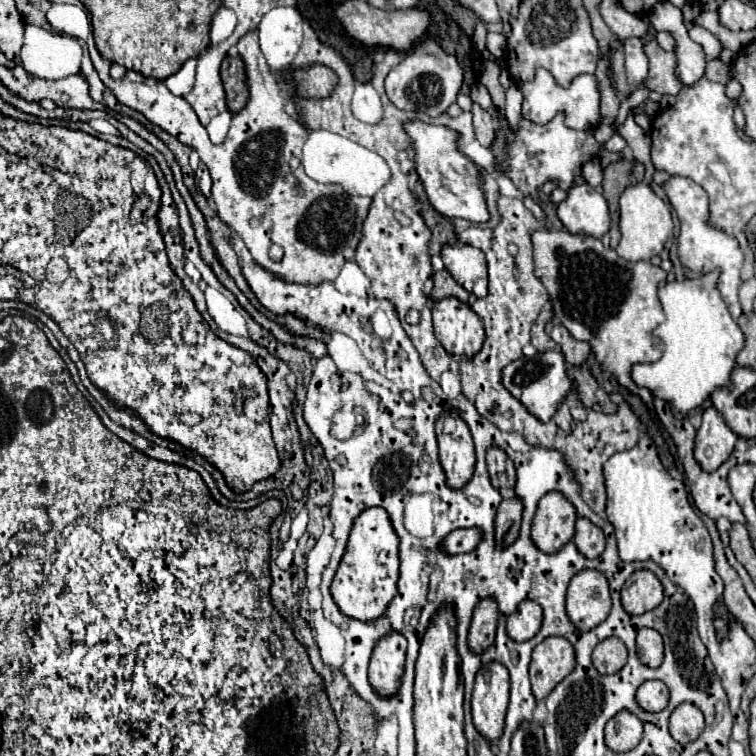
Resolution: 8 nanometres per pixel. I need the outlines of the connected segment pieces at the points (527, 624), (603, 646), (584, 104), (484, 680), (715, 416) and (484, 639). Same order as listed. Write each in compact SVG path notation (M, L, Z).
M532 600L518 604L518 610L508 618L506 630L516 642L526 642L538 634L542 626L542 608Z
M614 636L602 640L594 648L594 654L592 654L594 668L600 674L616 674L626 664L626 660L628 660L626 644L620 638L614 638Z
M538 70L534 82L520 84L520 90L524 94L522 116L530 118L532 122L546 124L558 112L564 112L566 124L574 130L596 130L600 124L600 90L594 74L580 74L568 88L562 88L560 84L556 84L556 80L548 70Z
M488 662L478 670L472 692L472 718L478 732L488 742L494 742L502 736L508 692L510 676L504 664Z
M706 408L702 416L702 426L696 434L694 456L706 472L716 470L734 450L738 436L726 426L724 418L716 408Z
M484 598L478 602L474 608L474 618L470 624L470 634L468 642L472 650L486 650L494 642L496 634L496 624L498 624L498 606L494 598Z

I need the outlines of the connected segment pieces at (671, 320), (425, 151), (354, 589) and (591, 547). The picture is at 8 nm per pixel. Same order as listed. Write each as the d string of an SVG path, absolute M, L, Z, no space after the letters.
M714 270L696 280L666 282L658 290L666 320L654 330L654 336L662 340L664 354L658 362L636 364L632 368L632 380L648 388L656 398L666 400L676 418L684 418L716 388L730 384L730 372L736 366L738 350L744 346L744 334L732 320L716 288L718 276L720 272Z
M408 122L404 130L414 140L414 170L420 176L428 200L432 206L448 218L466 218L472 222L488 222L490 212L486 208L484 192L482 192L482 174L476 164L460 152L458 132L448 126L434 126L426 122Z
M372 506L354 518L346 552L330 586L334 602L346 616L370 620L380 618L386 612L398 582L398 542L398 534L394 532L394 526L384 508Z
M578 518L574 544L582 554L586 554L586 558L596 558L598 554L602 554L606 546L606 538L604 538L604 532L588 518Z

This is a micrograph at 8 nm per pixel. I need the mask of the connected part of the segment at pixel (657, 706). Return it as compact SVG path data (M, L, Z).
M646 680L636 692L636 700L638 700L638 704L644 710L660 712L660 710L664 710L668 706L670 692L668 692L668 686L664 682L660 682L660 680Z

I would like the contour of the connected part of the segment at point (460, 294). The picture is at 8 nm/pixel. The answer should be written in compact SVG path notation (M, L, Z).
M440 270L440 272L434 274L432 298L442 300L442 298L448 298L448 296L454 296L454 298L458 298L462 302L468 302L468 292L446 270Z

